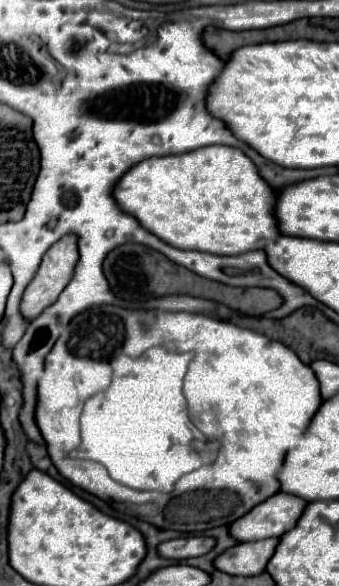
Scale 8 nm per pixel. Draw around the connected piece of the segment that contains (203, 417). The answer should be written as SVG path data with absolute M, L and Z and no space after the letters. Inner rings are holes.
M102 305L102 307L92 307L80 315L76 315L72 319L72 325L68 327L68 331L62 333L60 337L60 343L54 345L54 349L50 351L48 359L46 359L46 367L44 367L44 373L40 375L40 381L38 381L38 407L36 407L36 423L40 425L40 431L48 443L48 453L54 461L54 465L58 467L58 471L70 479L74 485L78 485L80 489L104 499L104 501L110 501L114 505L118 505L118 509L122 513L128 513L128 515L134 515L138 519L144 519L148 523L154 523L156 527L160 529L176 529L176 531L184 531L184 533L200 533L200 531L206 531L206 529L214 529L214 527L220 527L220 525L230 525L232 521L244 517L252 507L256 507L260 501L266 501L268 497L276 495L280 491L280 481L276 477L276 473L280 473L282 465L284 465L284 457L286 457L286 451L292 447L292 441L302 433L304 429L304 423L308 427L308 421L312 421L312 417L316 415L316 409L320 409L322 405L322 397L320 397L320 383L316 381L314 377L316 373L312 373L312 367L302 363L298 359L298 355L286 347L284 343L280 341L272 341L268 339L266 335L260 335L260 333L254 333L250 329L242 329L242 327L236 327L232 323L226 323L222 319L216 319L216 317L208 317L208 315L194 315L194 313L168 313L168 311L128 311L128 309L120 309L120 307L112 307L112 305ZM126 343L126 353L130 353L130 357L138 357L142 355L146 349L150 347L156 347L156 345L164 345L166 351L172 351L172 353L196 353L192 363L188 365L188 373L186 373L186 383L184 383L184 393L186 393L186 399L188 399L188 407L190 407L190 417L192 417L192 423L202 431L202 433L222 433L220 441L212 443L214 449L220 449L218 451L218 457L210 463L210 465L204 465L188 475L184 475L178 483L176 483L176 489L172 493L156 493L156 491L136 491L132 487L126 487L122 483L116 483L114 479L110 479L110 475L106 473L106 469L102 465L96 465L92 461L84 461L84 459L72 459L68 453L78 447L78 441L80 441L80 427L78 427L78 417L82 413L82 405L88 397L96 395L96 393L102 393L102 389L108 389L110 385L110 379L112 379L112 367L110 367L110 359L112 359L112 353L116 353L118 349L122 349Z

